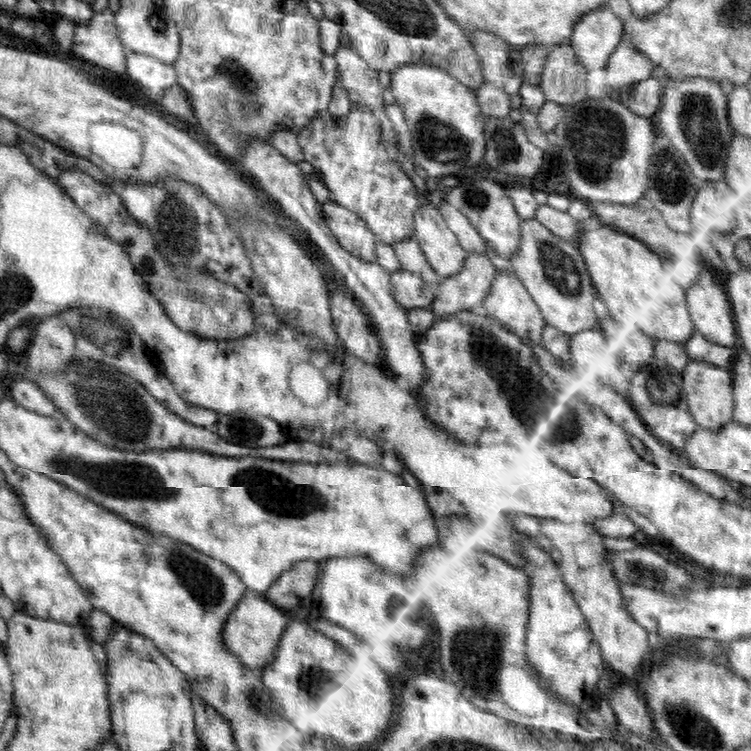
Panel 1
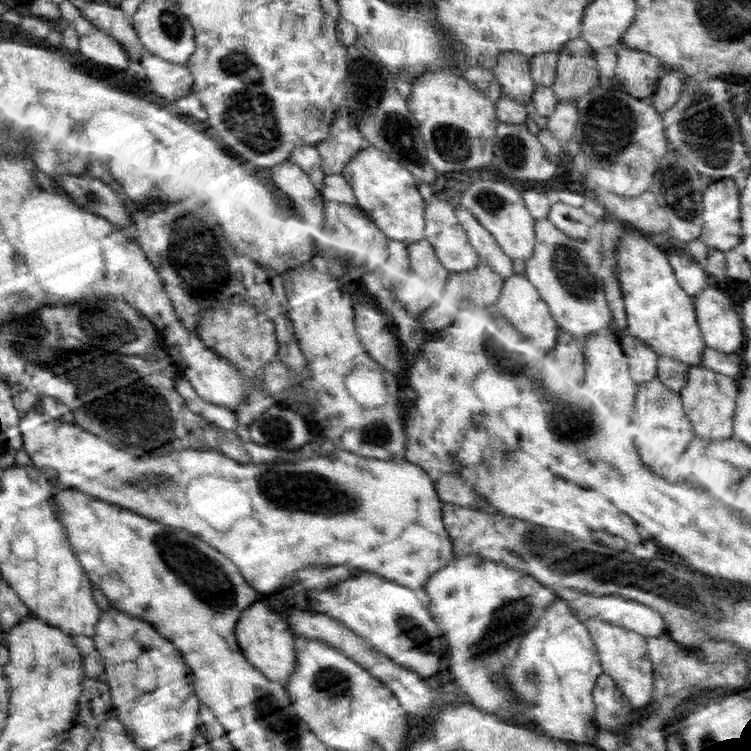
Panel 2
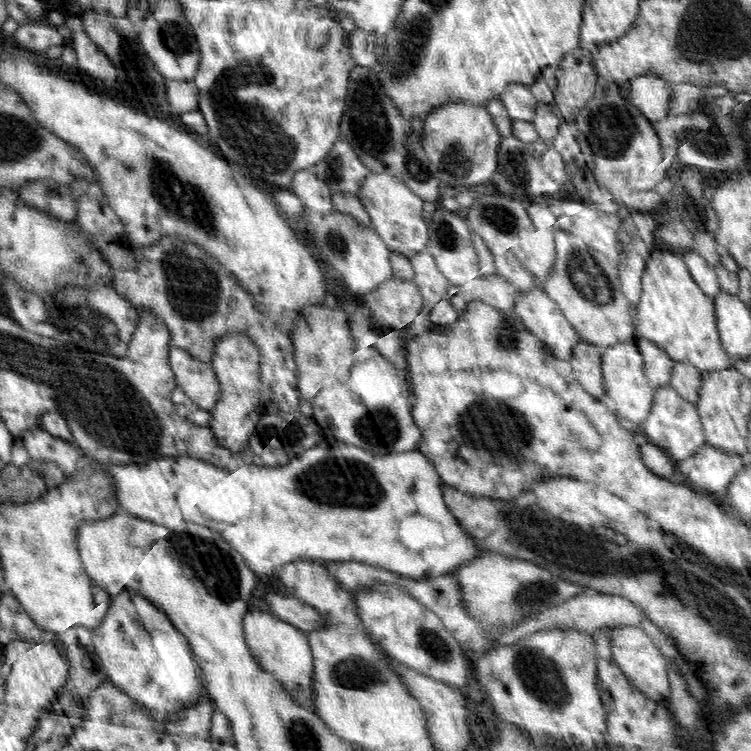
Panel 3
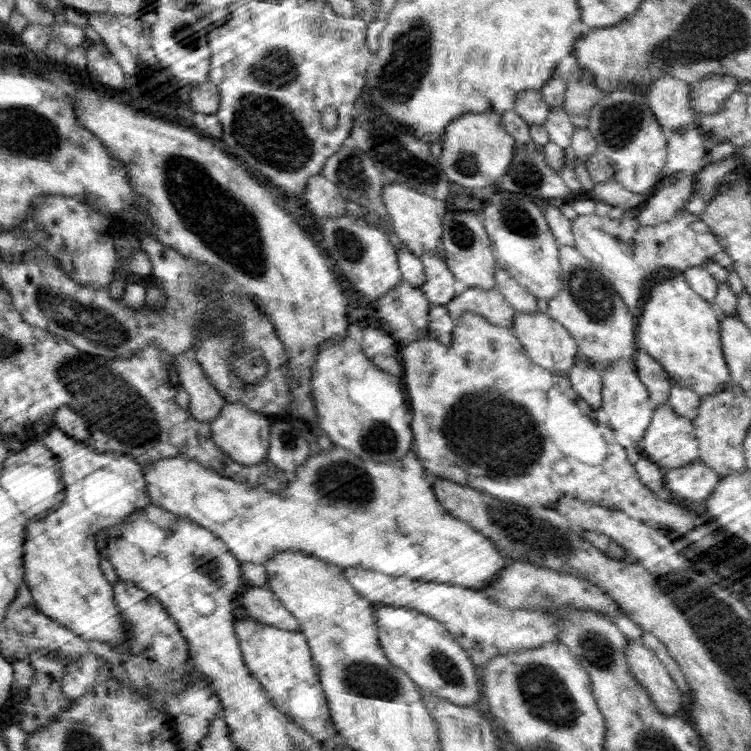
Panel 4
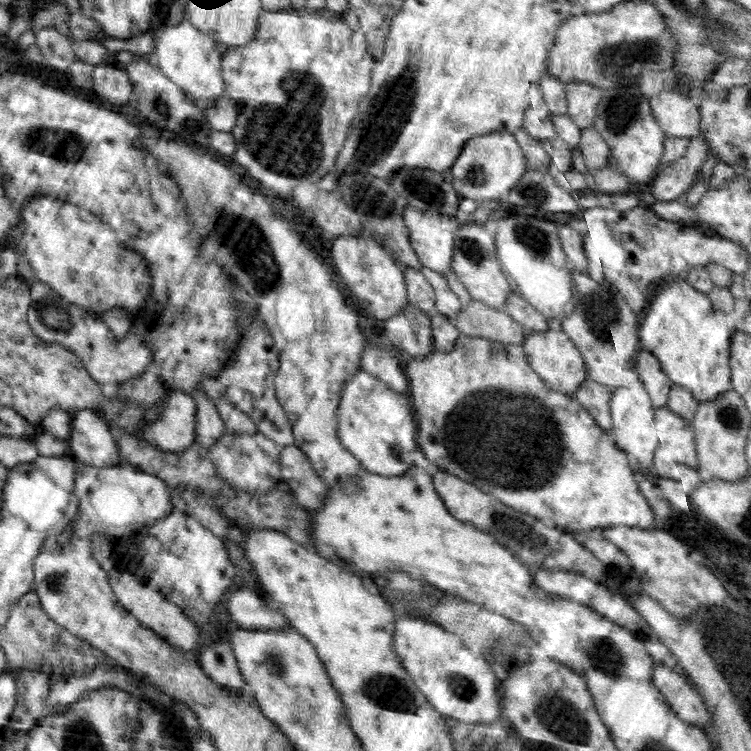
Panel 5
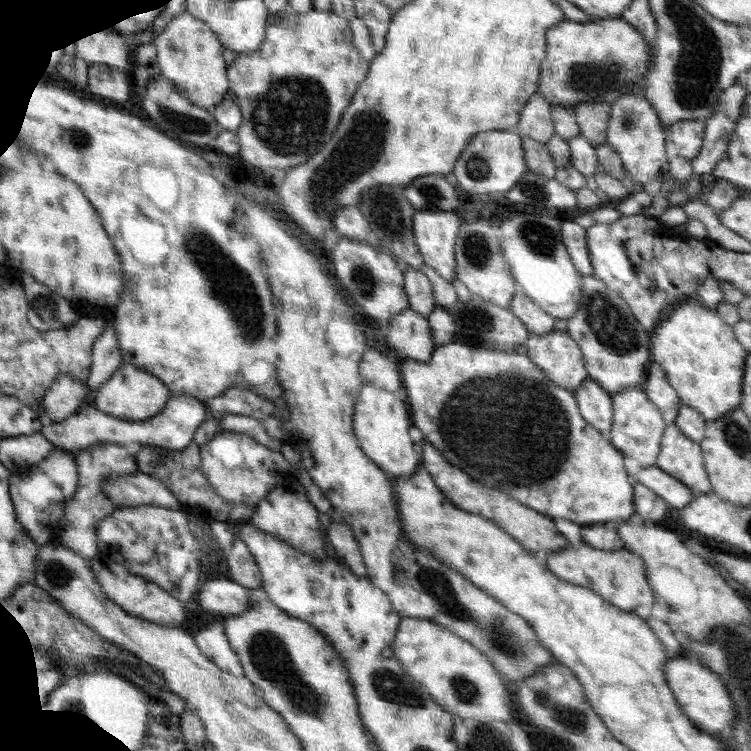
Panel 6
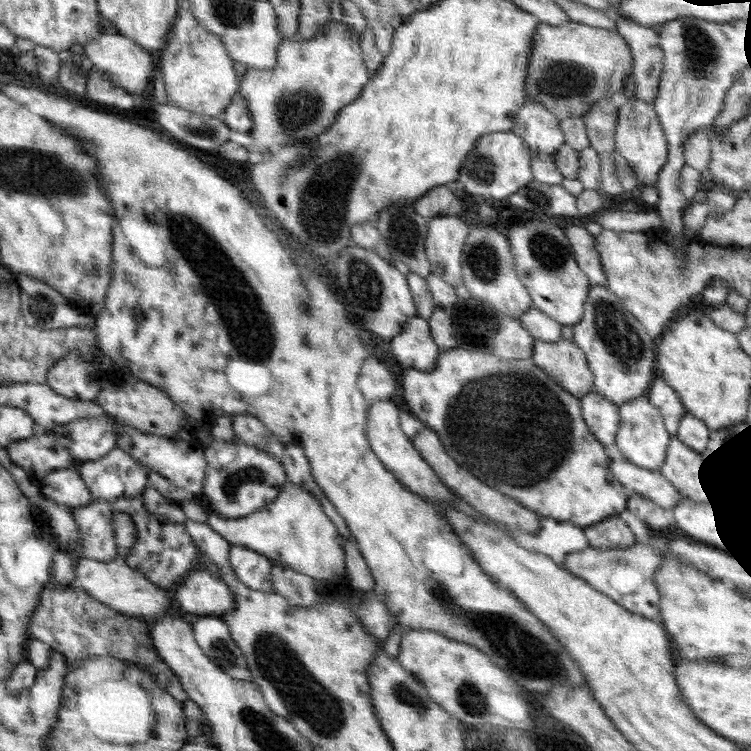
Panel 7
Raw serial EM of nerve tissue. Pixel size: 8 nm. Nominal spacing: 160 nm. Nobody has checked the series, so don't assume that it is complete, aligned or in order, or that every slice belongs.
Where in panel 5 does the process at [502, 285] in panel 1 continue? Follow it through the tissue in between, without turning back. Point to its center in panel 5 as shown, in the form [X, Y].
[554, 358]

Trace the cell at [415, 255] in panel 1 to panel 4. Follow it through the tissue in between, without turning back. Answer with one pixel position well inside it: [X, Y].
[440, 288]

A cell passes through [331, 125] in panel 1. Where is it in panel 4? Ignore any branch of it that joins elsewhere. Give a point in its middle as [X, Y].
[417, 220]

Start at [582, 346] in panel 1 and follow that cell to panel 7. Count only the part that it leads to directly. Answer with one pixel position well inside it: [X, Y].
[643, 438]

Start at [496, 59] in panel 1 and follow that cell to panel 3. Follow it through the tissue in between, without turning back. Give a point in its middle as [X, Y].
[518, 100]

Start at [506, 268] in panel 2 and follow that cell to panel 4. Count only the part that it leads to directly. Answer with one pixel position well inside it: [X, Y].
[513, 292]

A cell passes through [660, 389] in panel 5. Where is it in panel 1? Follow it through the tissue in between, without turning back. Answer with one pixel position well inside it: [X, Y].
[636, 347]

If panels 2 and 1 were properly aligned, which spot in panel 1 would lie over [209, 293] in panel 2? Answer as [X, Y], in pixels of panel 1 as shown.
[193, 294]

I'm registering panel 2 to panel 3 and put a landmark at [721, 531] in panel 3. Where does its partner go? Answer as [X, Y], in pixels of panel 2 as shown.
[719, 539]

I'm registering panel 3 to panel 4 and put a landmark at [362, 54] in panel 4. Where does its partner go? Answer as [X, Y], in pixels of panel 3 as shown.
[355, 59]

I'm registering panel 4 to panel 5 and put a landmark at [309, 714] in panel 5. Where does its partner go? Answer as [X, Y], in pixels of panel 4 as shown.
[305, 705]

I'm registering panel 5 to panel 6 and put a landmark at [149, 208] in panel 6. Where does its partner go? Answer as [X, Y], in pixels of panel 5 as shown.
[153, 217]

